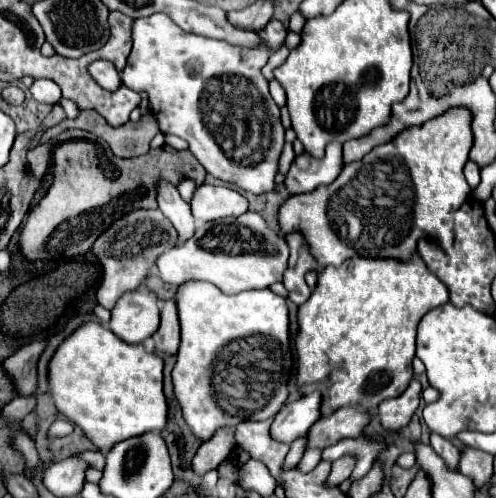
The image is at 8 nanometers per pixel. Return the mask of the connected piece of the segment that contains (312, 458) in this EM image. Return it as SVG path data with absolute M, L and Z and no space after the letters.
M307 449L307 451L305 451L305 455L301 457L301 461L297 463L297 469L307 473L307 471L311 471L311 469L315 469L315 467L317 467L319 459L321 459L321 451L319 451L319 449Z

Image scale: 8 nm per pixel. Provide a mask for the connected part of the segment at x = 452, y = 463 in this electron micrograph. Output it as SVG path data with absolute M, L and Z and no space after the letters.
M431 433L431 447L445 459L445 463L457 471L457 461L459 461L459 449L451 443L451 439L439 435L439 433Z

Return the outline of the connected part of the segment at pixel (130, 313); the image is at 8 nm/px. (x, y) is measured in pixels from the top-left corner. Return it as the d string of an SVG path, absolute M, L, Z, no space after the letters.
M153 291L125 293L111 311L109 329L127 343L143 343L159 327L159 305Z

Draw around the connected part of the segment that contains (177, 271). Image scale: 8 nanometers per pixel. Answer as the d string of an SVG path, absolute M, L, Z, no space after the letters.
M243 213L241 217L227 217L209 223L197 221L193 237L183 245L165 251L157 259L159 277L169 285L181 285L185 281L209 281L225 295L235 295L247 289L265 289L271 283L281 281L287 269L289 247L281 233L271 231L261 215Z

